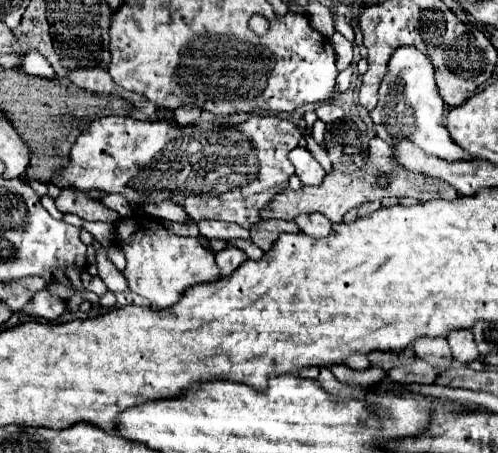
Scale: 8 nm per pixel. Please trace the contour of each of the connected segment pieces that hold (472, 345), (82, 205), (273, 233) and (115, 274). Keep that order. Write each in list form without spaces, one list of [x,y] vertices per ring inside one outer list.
[[[452,330],[446,336],[446,340],[452,348],[452,356],[462,364],[468,364],[470,360],[476,360],[478,354],[480,354],[470,330]]]
[[[72,188],[60,192],[60,196],[56,198],[56,208],[60,212],[70,212],[70,214],[76,214],[82,220],[90,220],[90,222],[108,220],[108,208],[104,204],[100,204],[98,200],[92,200],[86,192],[72,190]]]
[[[260,220],[250,228],[250,240],[266,252],[282,232],[298,232],[298,226],[284,220]]]
[[[104,246],[96,252],[96,266],[98,266],[98,276],[108,286],[110,292],[128,292],[128,284],[126,284],[124,274],[108,260]]]

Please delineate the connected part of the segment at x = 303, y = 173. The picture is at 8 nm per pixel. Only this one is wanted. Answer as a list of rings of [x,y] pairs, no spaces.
[[[302,146],[294,148],[294,150],[288,154],[288,158],[290,158],[290,162],[294,164],[296,176],[302,180],[304,186],[318,186],[318,184],[322,184],[326,172],[324,172],[324,168],[314,160],[314,156],[312,156],[306,148],[302,148]]]

